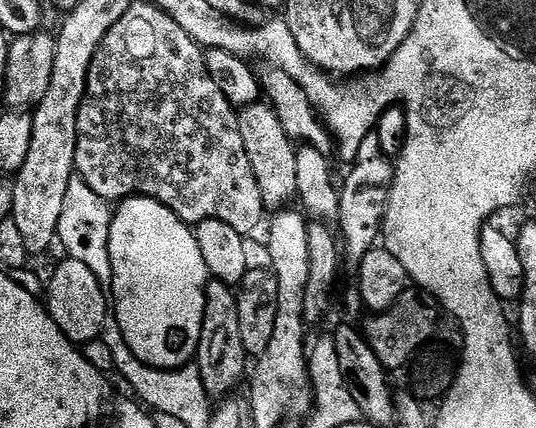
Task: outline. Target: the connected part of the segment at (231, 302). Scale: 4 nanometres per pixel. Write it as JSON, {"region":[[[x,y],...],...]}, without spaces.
{"region":[[[208,279],[207,293],[205,294],[205,314],[201,322],[201,338],[197,353],[197,367],[200,372],[201,382],[211,398],[227,398],[236,391],[239,383],[244,383],[245,373],[249,368],[249,357],[241,346],[241,322],[237,318],[237,292],[230,284],[222,284],[220,280]]]}

